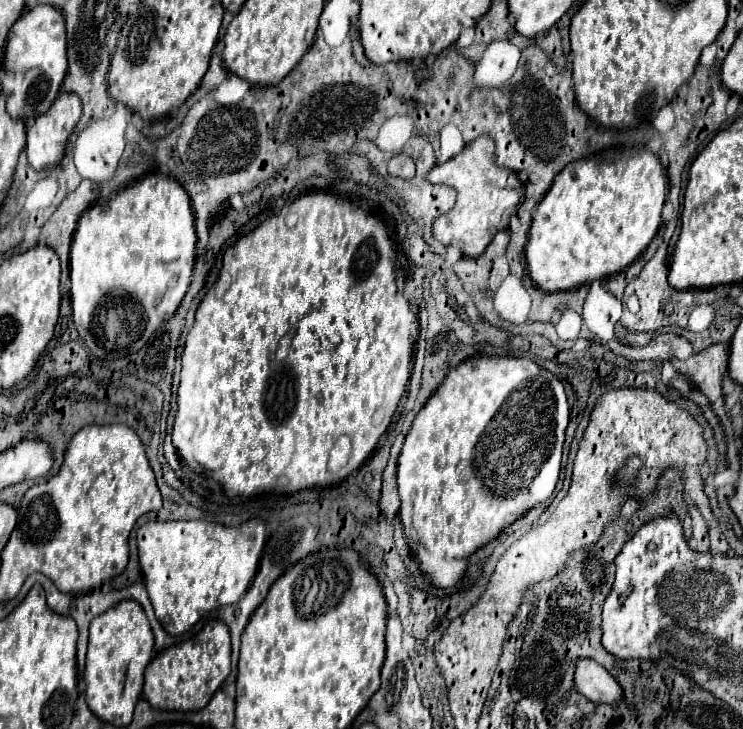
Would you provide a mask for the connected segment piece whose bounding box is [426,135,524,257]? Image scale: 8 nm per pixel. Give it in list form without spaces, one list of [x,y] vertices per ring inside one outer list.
[[[488,135],[474,139],[456,157],[432,167],[426,179],[446,181],[458,191],[454,209],[436,217],[432,225],[432,235],[440,243],[456,247],[466,257],[480,257],[484,253],[496,231],[504,229],[504,219],[508,227],[508,213],[518,207],[520,199],[524,197],[524,185],[518,175],[494,163],[494,141]]]

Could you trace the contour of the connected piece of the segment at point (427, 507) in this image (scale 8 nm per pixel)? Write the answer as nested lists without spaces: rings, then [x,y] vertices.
[[[490,355],[470,357],[446,375],[446,379],[436,389],[436,393],[418,411],[418,415],[404,439],[404,447],[402,447],[402,453],[398,459],[398,497],[400,497],[398,517],[404,525],[404,537],[406,537],[408,547],[412,549],[418,569],[434,587],[446,589],[446,587],[454,587],[456,583],[460,583],[470,565],[470,555],[476,549],[480,549],[486,543],[490,543],[492,539],[496,539],[508,525],[512,525],[516,519],[526,515],[532,507],[546,501],[554,493],[558,477],[560,477],[562,445],[564,445],[568,421],[570,421],[570,409],[568,409],[568,401],[566,401],[562,383],[550,371],[536,365],[528,357],[490,357]]]

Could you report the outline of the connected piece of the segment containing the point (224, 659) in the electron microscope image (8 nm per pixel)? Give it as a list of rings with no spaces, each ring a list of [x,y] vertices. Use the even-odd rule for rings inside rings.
[[[210,621],[196,639],[158,653],[144,673],[144,697],[152,709],[200,711],[230,675],[230,633],[226,623]]]

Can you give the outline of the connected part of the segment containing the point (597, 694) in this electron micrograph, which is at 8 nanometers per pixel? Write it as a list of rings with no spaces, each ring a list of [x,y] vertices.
[[[592,659],[578,661],[576,689],[594,703],[618,703],[624,699],[624,689],[620,683]]]

